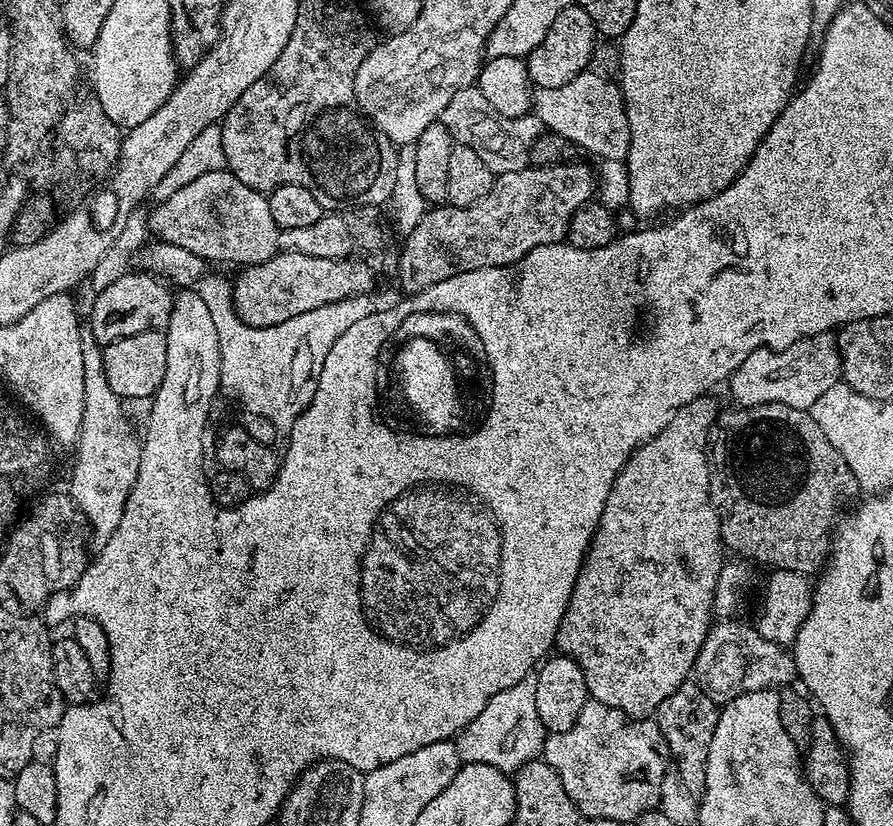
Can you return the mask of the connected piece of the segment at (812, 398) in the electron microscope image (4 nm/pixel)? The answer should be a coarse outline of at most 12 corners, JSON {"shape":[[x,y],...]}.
{"shape":[[837,337],[759,348],[730,377],[742,408],[810,410],[841,383]]}

